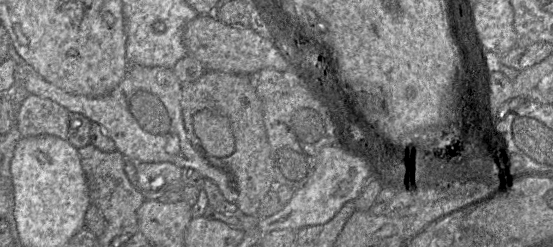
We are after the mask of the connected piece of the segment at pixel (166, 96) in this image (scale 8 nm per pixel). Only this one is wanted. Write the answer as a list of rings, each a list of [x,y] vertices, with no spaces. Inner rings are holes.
[[[16,64],[16,84],[20,81],[29,92],[50,99],[65,107],[70,113],[79,113],[99,124],[114,141],[116,150],[125,158],[138,163],[170,162],[180,168],[191,168],[204,179],[210,179],[224,198],[235,203],[238,198],[235,177],[204,158],[192,145],[186,133],[182,108],[182,84],[172,69],[129,65],[123,80],[109,94],[90,97],[68,93],[43,79],[30,65]]]

